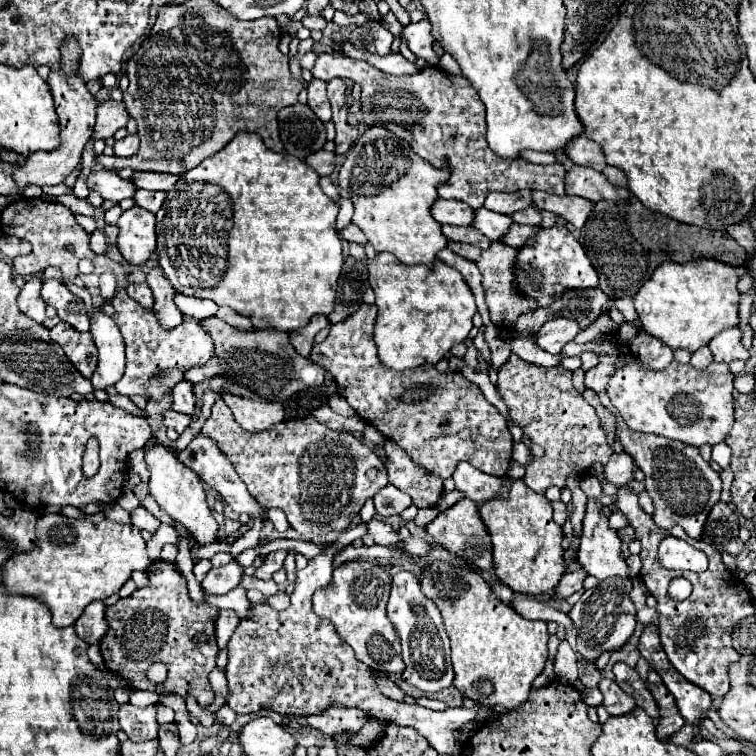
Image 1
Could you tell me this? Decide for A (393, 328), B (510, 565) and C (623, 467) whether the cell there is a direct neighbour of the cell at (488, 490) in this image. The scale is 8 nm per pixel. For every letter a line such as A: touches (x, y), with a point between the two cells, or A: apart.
A: apart
B: touches (498, 497)
C: apart

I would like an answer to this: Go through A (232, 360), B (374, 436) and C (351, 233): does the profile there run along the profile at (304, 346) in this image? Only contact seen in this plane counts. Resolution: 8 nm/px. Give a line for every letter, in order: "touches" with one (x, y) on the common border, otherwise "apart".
A: touches (295, 348)
B: apart
C: apart

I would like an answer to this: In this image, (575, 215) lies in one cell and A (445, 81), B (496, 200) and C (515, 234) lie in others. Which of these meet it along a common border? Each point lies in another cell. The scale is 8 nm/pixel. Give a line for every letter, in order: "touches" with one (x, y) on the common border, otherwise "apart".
A: touches (549, 192)
B: touches (531, 197)
C: apart

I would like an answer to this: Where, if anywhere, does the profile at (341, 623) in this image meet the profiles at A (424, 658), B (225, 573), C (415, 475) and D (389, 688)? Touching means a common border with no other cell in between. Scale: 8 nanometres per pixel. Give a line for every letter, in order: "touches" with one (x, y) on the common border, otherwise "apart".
A: touches (394, 628)
B: apart
C: apart
D: touches (384, 674)

